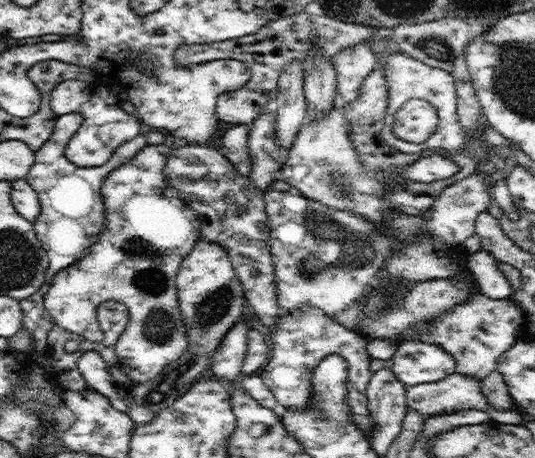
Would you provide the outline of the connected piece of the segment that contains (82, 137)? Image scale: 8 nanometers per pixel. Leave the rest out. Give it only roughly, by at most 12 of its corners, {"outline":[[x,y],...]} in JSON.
{"outline":[[63,80],[55,115],[79,112],[65,155],[99,167],[145,126],[99,80]]}

